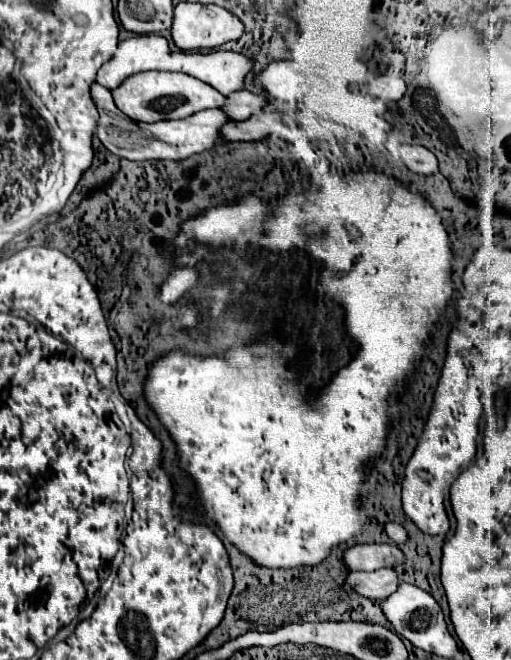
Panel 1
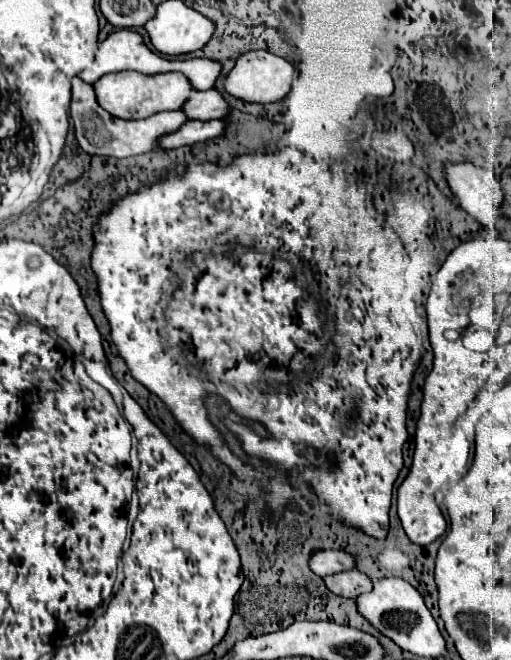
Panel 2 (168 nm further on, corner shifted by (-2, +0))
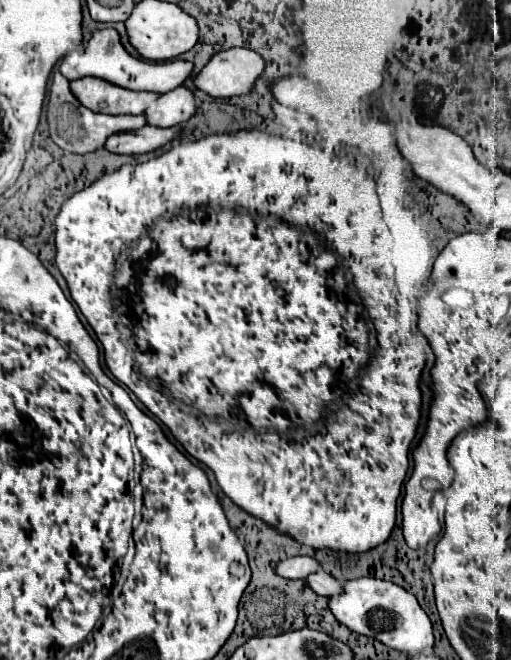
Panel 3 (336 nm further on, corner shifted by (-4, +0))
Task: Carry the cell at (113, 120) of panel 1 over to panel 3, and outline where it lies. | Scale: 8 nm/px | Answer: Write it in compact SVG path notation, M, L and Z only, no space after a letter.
M54 70L52 74L52 84L50 84L50 96L48 96L48 104L46 104L46 118L50 122L50 138L66 152L72 154L88 154L88 152L96 152L102 150L106 146L106 140L112 134L120 134L120 132L130 132L130 130L138 130L148 126L146 116L108 116L108 114L98 114L88 110L86 106L82 106L78 102L78 98L72 94L70 90L70 80L66 76L62 76L58 70Z

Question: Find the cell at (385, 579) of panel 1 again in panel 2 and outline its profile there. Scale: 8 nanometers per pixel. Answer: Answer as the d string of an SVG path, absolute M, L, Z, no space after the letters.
M344 570L340 574L324 576L324 584L332 594L344 598L356 598L372 590L372 580L358 570Z

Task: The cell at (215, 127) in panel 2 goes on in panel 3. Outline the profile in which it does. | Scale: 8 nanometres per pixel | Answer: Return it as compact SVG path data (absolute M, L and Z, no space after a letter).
M146 126L146 128L140 128L138 132L124 132L124 134L112 136L106 148L116 154L146 154L162 148L170 140L178 138L180 134L182 134L182 126L172 126L172 128Z

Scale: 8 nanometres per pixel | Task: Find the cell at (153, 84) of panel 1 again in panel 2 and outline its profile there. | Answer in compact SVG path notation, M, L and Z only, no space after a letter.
M112 72L96 80L92 86L96 92L98 104L112 116L126 118L126 120L148 118L164 110L178 110L190 96L190 92L194 92L190 82L178 72L168 72L168 74L158 74L158 76L144 76L138 72Z

